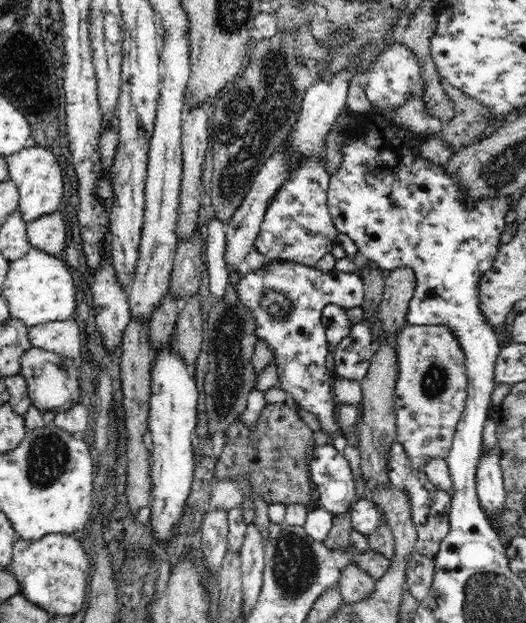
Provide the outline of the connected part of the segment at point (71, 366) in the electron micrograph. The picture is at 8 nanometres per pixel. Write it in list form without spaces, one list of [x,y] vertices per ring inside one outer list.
[[[32,346],[26,350],[19,363],[21,363],[21,374],[28,385],[32,406],[42,412],[59,414],[59,412],[65,412],[69,408],[75,408],[75,404],[79,404],[80,372],[78,361]]]

